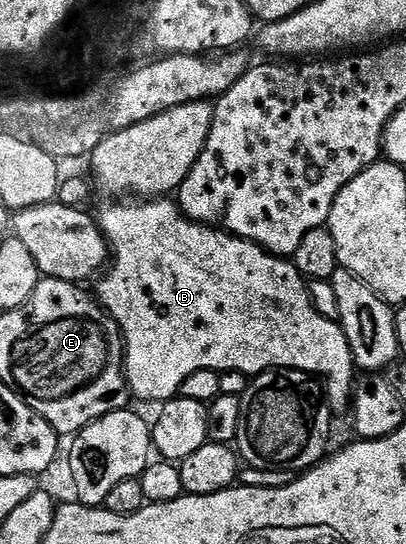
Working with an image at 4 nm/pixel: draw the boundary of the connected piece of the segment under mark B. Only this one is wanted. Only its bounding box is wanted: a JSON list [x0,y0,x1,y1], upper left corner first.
[96,196,356,415]

